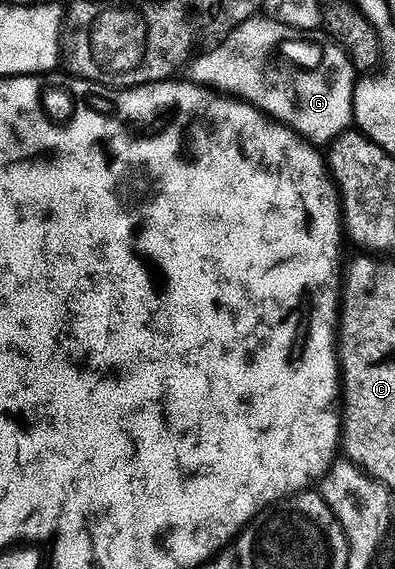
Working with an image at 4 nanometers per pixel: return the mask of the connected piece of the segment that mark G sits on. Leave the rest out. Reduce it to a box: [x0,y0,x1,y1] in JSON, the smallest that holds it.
[189,17,357,147]

